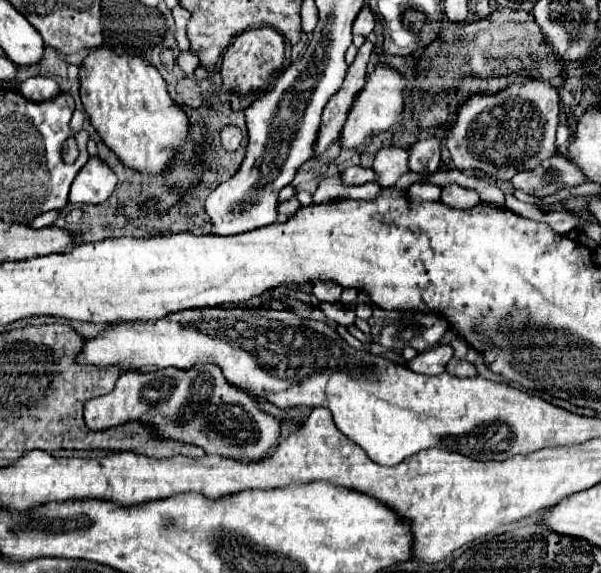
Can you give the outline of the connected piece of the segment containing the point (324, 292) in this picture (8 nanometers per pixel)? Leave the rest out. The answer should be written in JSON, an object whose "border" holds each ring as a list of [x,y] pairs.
{"border":[[[316,281],[312,293],[318,297],[318,301],[338,301],[342,287],[334,281]]]}

